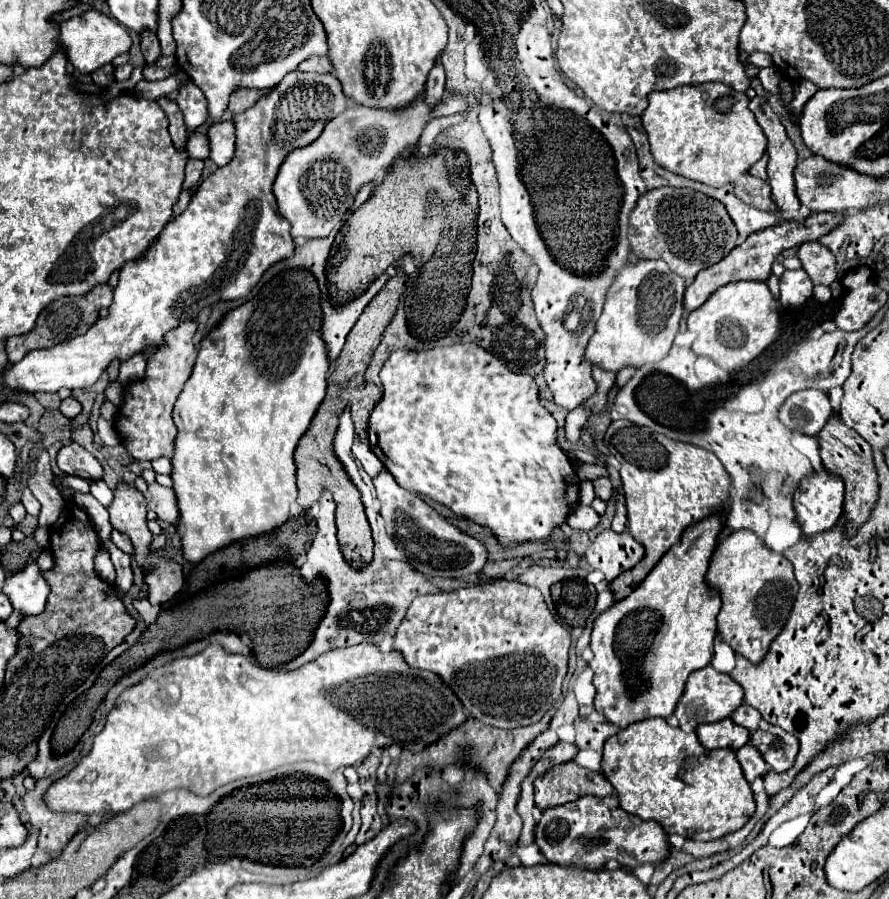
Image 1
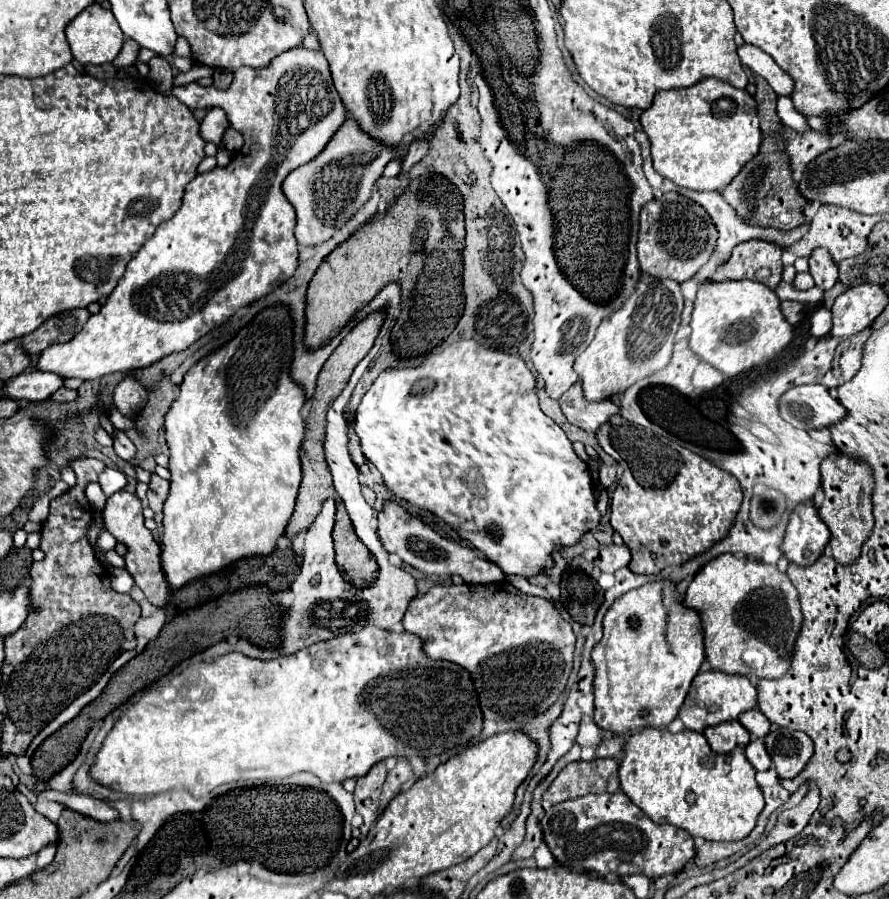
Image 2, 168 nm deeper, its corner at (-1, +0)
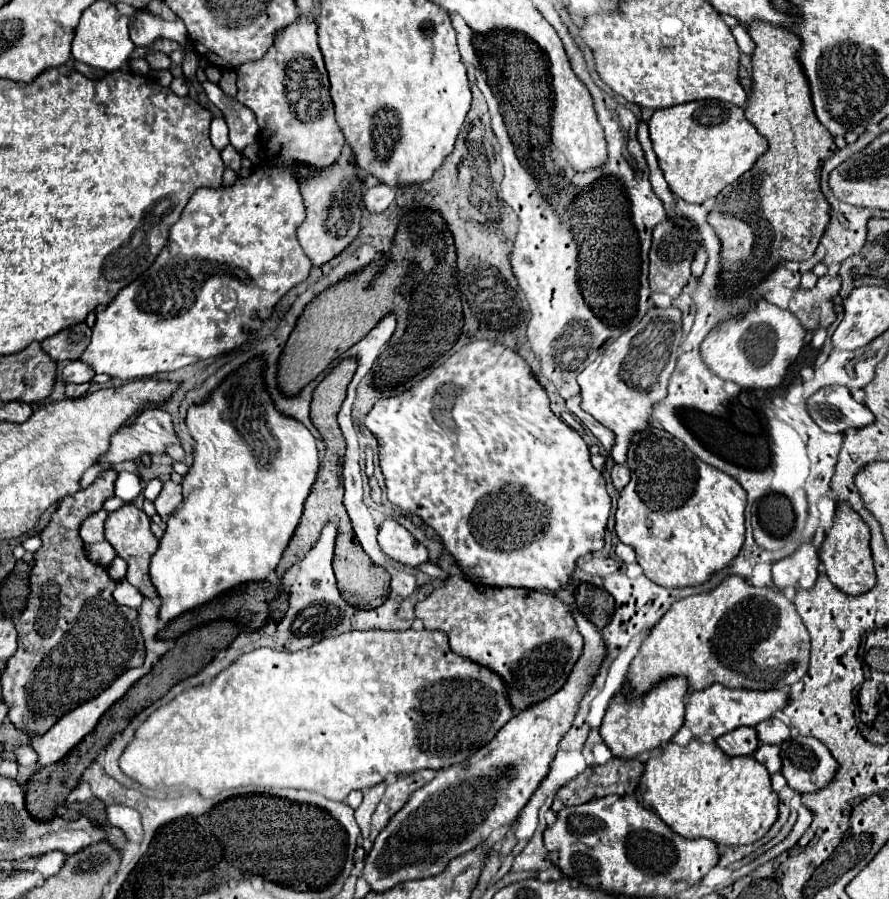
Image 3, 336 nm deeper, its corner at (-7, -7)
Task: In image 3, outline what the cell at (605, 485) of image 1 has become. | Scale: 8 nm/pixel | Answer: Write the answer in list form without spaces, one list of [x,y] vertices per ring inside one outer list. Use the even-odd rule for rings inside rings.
[[[613,465],[611,479],[613,479],[615,489],[621,491],[629,483],[629,469],[627,469],[627,465]]]

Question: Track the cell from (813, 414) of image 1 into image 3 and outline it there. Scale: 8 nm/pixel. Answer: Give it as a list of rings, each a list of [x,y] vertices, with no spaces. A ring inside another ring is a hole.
[[[823,387],[807,399],[807,411],[815,425],[827,433],[841,433],[849,427],[873,423],[871,411],[851,399],[847,387]]]

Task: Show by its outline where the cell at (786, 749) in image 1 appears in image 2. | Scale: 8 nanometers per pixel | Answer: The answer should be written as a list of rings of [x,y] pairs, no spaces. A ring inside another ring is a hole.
[[[779,728],[765,736],[765,748],[779,778],[795,778],[813,756],[813,740],[799,730]]]

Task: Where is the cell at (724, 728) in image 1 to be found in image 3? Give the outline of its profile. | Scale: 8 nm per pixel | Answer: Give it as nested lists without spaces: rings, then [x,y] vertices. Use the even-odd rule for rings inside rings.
[[[739,727],[727,735],[721,735],[717,739],[717,745],[729,757],[741,757],[741,755],[751,755],[759,747],[759,739],[753,727]]]

